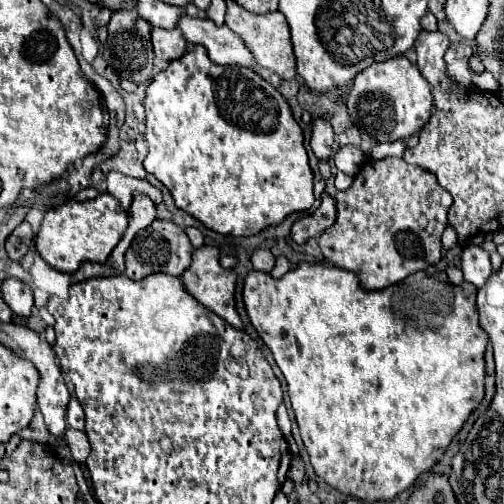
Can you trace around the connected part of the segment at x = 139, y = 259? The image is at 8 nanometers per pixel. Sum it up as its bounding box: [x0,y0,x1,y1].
[125,219,193,281]

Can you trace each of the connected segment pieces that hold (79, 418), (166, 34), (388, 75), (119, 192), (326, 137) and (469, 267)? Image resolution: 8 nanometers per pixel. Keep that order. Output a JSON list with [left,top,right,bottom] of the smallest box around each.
[[67,399,85,431],[151,29,187,61],[347,55,433,141],[107,171,163,211],[311,117,335,161],[461,245,493,289]]

